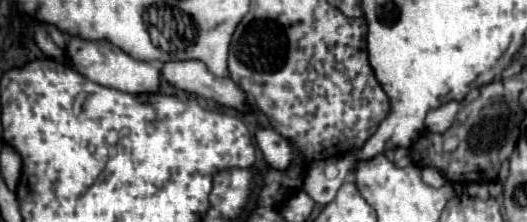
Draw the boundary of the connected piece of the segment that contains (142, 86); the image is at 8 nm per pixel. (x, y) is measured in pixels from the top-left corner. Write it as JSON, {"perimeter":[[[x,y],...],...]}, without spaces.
{"perimeter":[[[70,38],[68,40],[68,54],[66,58],[72,62],[72,68],[86,76],[88,80],[116,88],[120,92],[156,92],[160,84],[160,64],[158,62],[142,62],[134,60],[132,56],[124,54],[120,48],[116,48],[110,42],[90,42],[82,38]]]}

